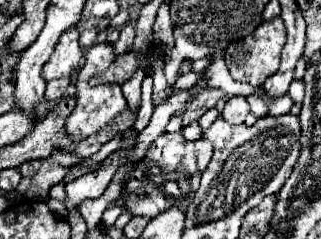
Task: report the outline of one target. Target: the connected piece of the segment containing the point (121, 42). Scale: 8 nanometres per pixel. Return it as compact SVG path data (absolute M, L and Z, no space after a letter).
M126 23L120 31L120 37L118 37L118 55L130 51L132 41L134 41L134 23Z

